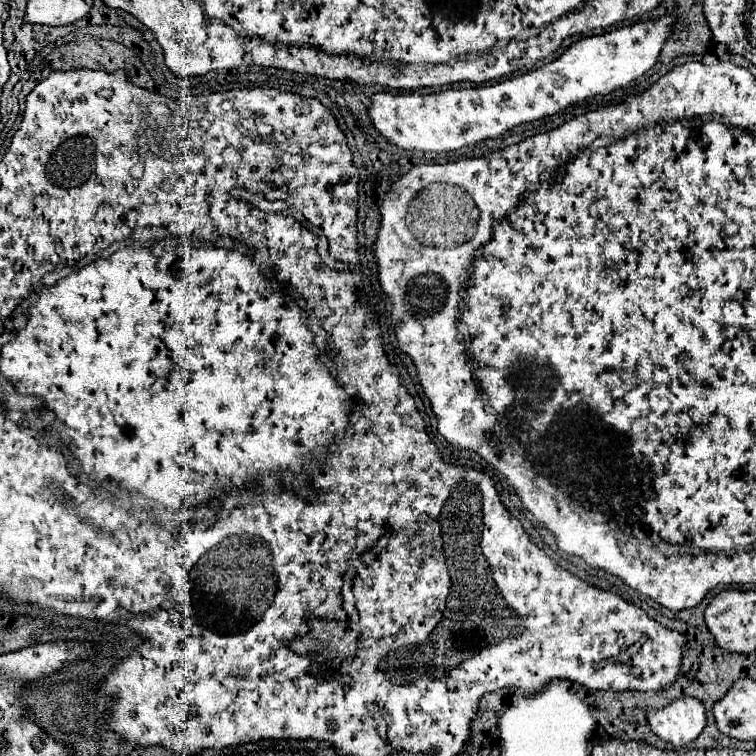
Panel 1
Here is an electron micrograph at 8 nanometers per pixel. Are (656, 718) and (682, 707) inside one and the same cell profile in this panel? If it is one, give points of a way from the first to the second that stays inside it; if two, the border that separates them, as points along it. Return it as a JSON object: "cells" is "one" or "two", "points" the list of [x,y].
{"cells":"one","points":[[669,710]]}

